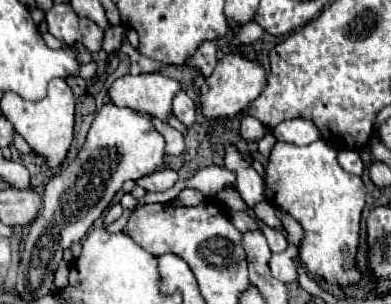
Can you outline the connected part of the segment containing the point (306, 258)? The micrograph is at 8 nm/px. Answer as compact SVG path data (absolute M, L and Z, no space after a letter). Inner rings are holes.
M324 139L298 147L276 141L266 167L266 199L288 211L304 229L300 261L308 273L322 277L330 285L358 285L362 273L356 267L360 243L360 219L366 199L366 185L358 175L344 171L336 159L336 149Z

